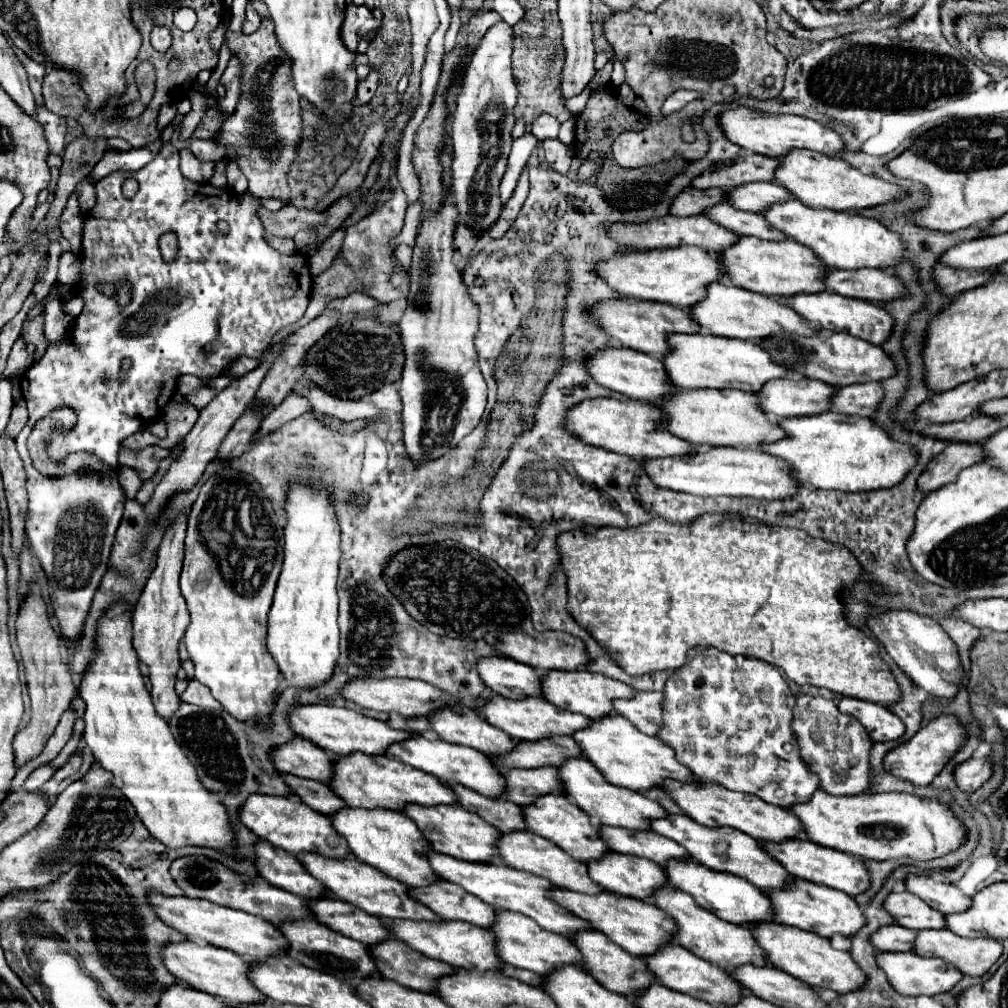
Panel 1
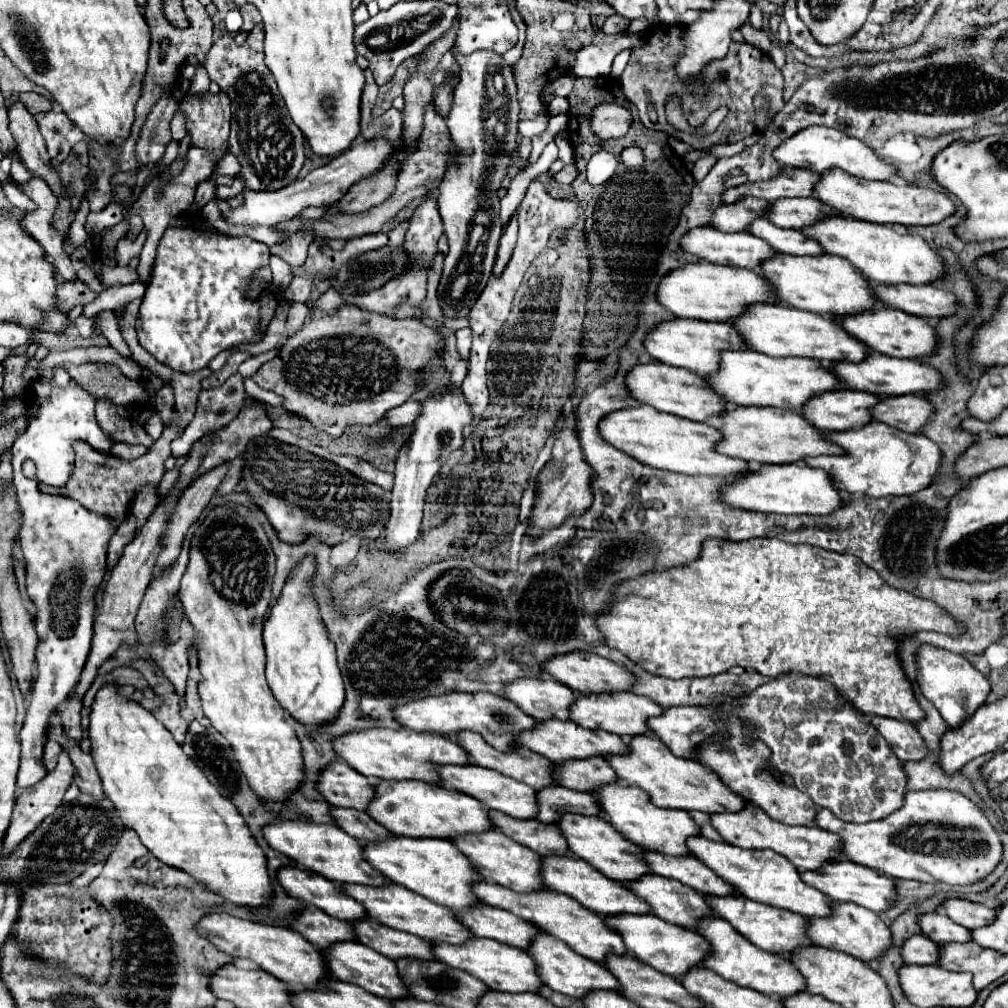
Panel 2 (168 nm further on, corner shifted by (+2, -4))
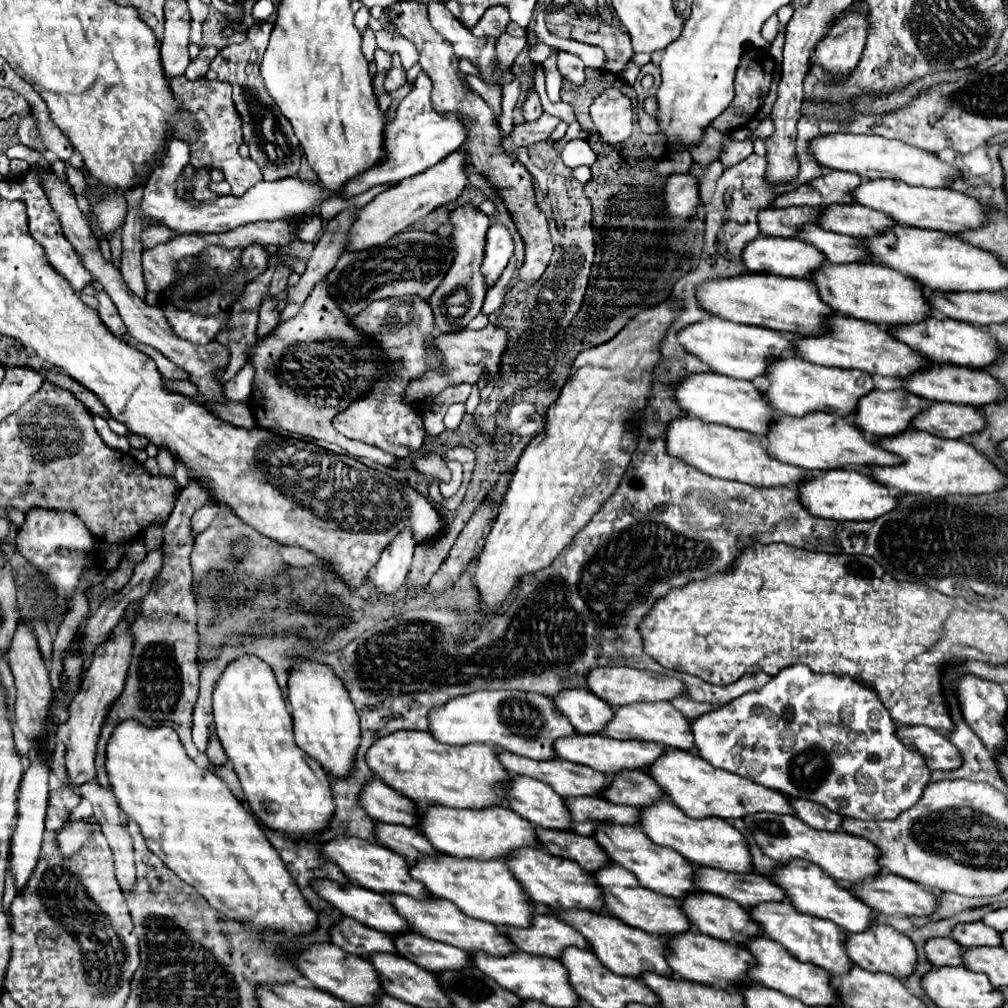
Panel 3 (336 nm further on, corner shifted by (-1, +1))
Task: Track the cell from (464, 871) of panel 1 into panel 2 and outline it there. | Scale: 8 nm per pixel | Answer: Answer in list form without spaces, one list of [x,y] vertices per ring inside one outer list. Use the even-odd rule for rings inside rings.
[[[478,883],[478,885],[474,885],[474,891],[486,905],[506,909],[506,911],[510,911],[510,913],[514,913],[514,915],[518,915],[526,921],[536,923],[538,929],[562,939],[568,947],[576,949],[576,953],[580,953],[580,955],[584,955],[584,957],[588,957],[596,963],[604,963],[610,953],[628,955],[620,933],[610,929],[600,915],[578,905],[578,901],[574,901],[570,895],[562,895],[562,893],[556,893],[556,891],[514,893],[512,889],[502,889],[502,885],[494,885],[494,883]]]

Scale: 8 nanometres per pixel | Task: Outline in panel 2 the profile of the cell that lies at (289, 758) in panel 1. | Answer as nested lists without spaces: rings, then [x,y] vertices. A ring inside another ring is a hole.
[[[334,761],[320,773],[320,793],[334,807],[350,807],[366,811],[376,799],[374,787],[378,781],[362,777],[344,761]]]

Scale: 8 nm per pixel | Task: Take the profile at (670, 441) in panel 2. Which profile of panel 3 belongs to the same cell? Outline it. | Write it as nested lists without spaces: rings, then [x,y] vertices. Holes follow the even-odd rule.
[[[677,416],[673,418],[665,428],[665,448],[669,456],[683,460],[685,464],[701,470],[703,474],[725,478],[725,480],[737,480],[751,486],[785,486],[785,484],[797,484],[807,476],[805,470],[797,466],[783,464],[765,452],[765,440],[763,436],[721,426],[721,424],[707,424],[693,416]]]

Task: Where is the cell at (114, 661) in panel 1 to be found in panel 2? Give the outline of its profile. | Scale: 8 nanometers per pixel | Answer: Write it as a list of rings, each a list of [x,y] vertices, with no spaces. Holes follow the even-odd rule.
[[[106,685],[98,691],[92,703],[90,729],[92,757],[98,765],[98,773],[104,785],[106,797],[112,801],[122,825],[134,829],[142,845],[164,865],[186,871],[196,883],[208,891],[218,893],[226,901],[240,907],[268,907],[274,895],[270,875],[266,869],[266,855],[254,841],[244,817],[238,813],[234,803],[220,795],[220,791],[206,779],[202,769],[186,757],[182,747],[174,741],[172,733],[158,721],[150,711],[138,703],[126,701],[116,685]]]

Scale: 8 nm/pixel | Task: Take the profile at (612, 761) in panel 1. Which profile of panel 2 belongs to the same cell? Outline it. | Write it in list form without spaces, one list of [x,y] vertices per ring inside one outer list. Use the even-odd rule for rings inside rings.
[[[654,735],[632,737],[630,757],[608,757],[610,765],[618,769],[618,777],[624,783],[644,789],[652,803],[662,809],[682,809],[682,811],[704,811],[704,813],[736,813],[744,809],[746,799],[734,793],[712,769],[698,761],[674,757],[670,749]]]

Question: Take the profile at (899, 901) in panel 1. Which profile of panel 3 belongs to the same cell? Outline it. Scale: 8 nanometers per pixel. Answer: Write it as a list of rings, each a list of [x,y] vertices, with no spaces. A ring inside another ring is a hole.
[[[967,922],[967,924],[957,924],[951,932],[951,938],[957,940],[963,948],[971,946],[999,946],[1001,936],[997,930],[985,926],[983,922]]]

